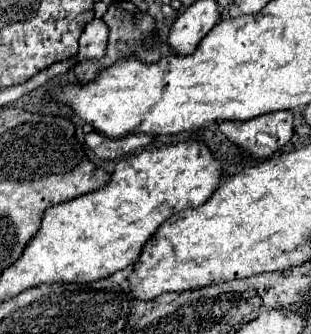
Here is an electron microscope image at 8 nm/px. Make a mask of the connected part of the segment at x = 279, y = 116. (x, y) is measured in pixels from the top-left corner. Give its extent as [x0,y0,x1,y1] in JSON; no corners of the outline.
[219,111,293,159]

